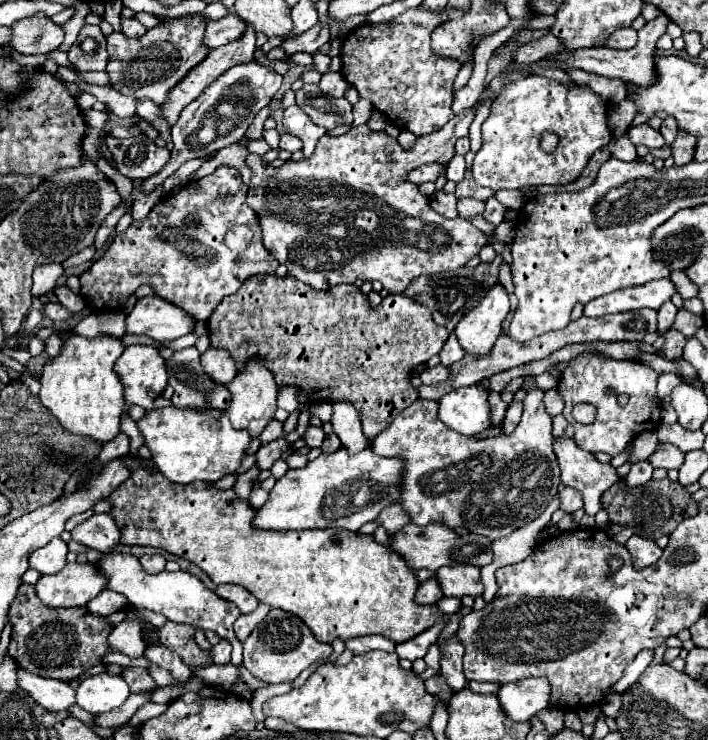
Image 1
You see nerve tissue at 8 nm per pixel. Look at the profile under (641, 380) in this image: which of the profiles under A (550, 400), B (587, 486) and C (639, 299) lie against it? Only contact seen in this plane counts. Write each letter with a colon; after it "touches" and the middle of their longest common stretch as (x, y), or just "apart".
A: touches (562, 400)
B: touches (581, 448)
C: apart

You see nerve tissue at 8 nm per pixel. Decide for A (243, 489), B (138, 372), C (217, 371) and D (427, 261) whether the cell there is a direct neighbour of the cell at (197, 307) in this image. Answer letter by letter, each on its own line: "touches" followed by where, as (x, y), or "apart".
A: apart
B: apart
C: apart
D: touches (259, 227)

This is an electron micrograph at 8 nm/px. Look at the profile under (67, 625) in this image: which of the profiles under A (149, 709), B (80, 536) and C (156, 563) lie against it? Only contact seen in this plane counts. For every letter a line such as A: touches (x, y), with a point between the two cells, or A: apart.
A: apart
B: apart
C: apart

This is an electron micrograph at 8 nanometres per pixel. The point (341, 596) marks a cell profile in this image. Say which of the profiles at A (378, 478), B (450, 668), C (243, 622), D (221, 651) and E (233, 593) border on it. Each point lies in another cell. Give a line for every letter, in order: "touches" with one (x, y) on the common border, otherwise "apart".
A: touches (299, 530)
B: apart
C: touches (266, 604)
D: apart
E: touches (243, 587)

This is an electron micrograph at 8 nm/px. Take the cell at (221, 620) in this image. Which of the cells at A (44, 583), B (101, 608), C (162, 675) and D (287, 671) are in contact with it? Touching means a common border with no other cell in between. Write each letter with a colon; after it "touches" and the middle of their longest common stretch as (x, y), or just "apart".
A: touches (101, 576)
B: touches (118, 594)
C: apart
D: touches (242, 653)

